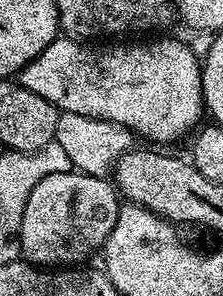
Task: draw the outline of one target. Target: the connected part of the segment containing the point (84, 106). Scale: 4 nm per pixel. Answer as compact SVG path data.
M57 35L54 40L46 47L46 51L42 51L42 55L38 55L30 63L26 63L18 74L18 83L22 87L26 87L30 91L34 91L34 95L42 95L42 99L46 99L51 105L56 106L60 113L74 112L77 115L90 116L98 120L106 120L110 123L120 124L135 135L137 138L145 137L145 142L155 143L157 146L164 147L167 141L180 141L189 136L201 124L202 118L205 116L204 92L202 91L202 68L201 58L197 57L191 44L186 40L179 41L176 37L160 37L157 41L136 41L133 45L116 45L120 43L85 43L83 40L70 37L67 35Z

